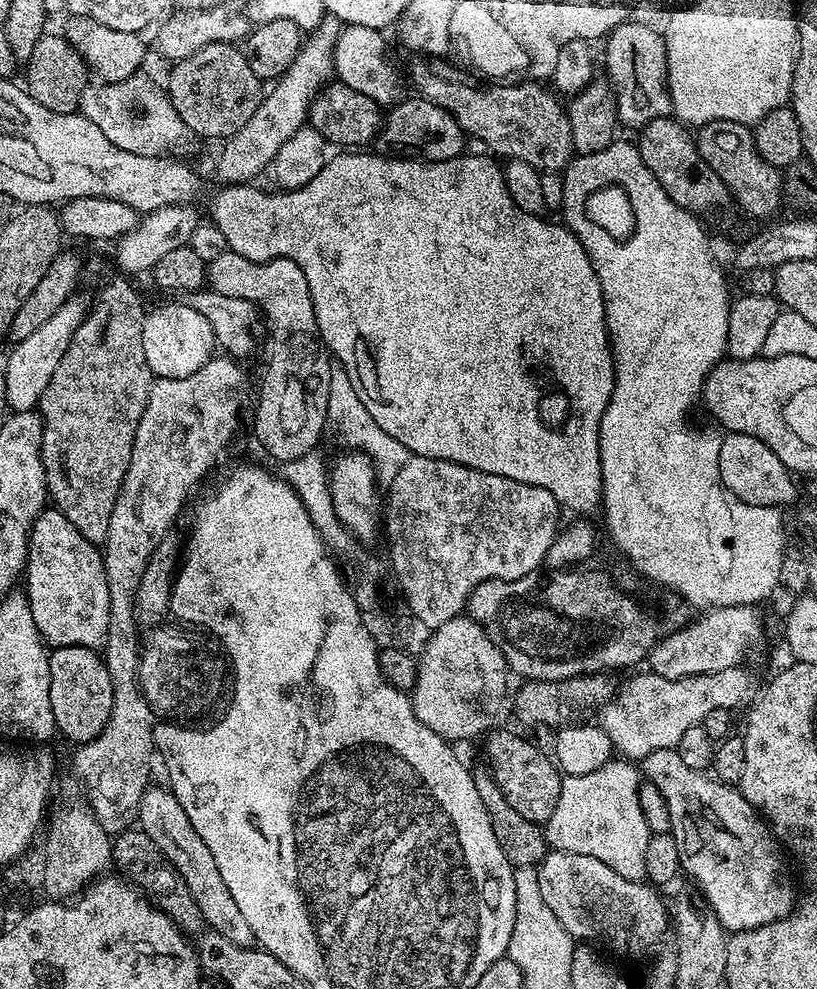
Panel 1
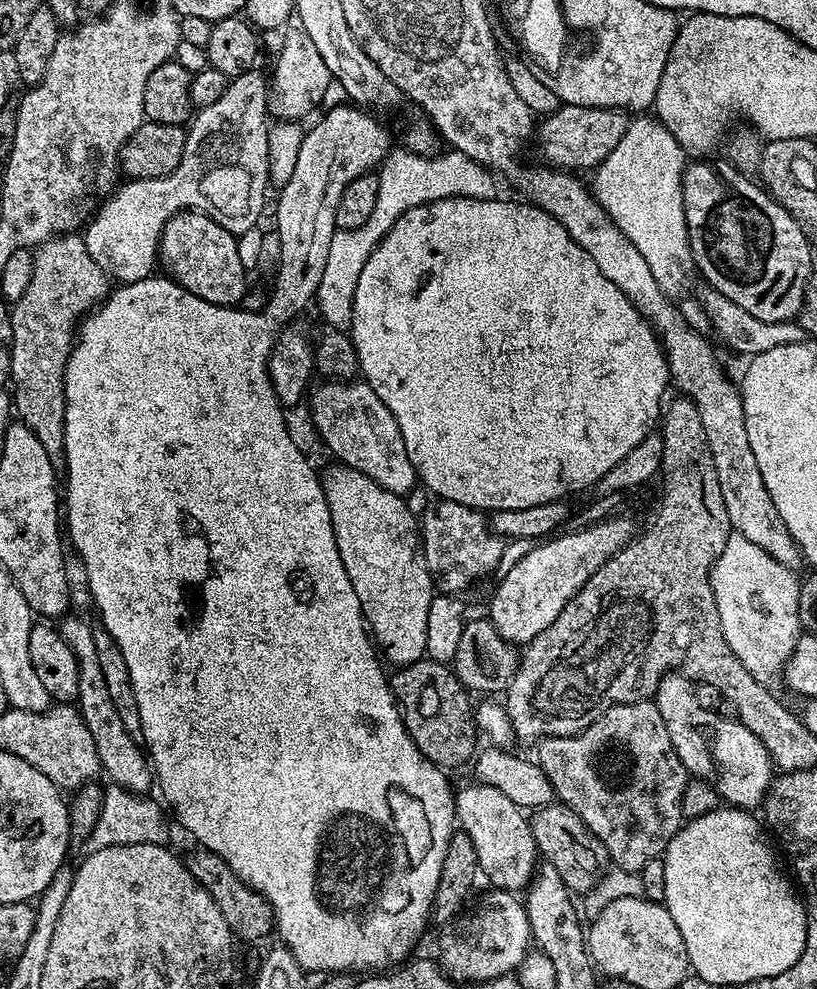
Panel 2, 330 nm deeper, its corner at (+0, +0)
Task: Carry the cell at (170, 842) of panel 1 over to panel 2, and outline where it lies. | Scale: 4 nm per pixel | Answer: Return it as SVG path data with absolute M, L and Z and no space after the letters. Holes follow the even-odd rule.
M65 615L59 621L58 630L66 646L74 650L74 658L78 662L78 694L75 703L78 705L80 717L86 722L86 730L90 730L90 738L94 738L103 775L108 775L112 779L109 781L115 787L125 788L127 792L151 793L151 788L152 791L154 788L152 765L137 737L132 736L126 726L122 726L122 718L118 718L118 710L114 710L114 701L106 691L102 665L98 662L98 650L94 646L93 625L90 626L86 621L72 615Z

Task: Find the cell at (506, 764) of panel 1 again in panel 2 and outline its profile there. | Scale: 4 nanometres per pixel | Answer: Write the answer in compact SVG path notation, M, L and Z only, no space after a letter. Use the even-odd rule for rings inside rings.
M551 802L531 813L530 823L537 853L558 870L562 882L566 882L568 891L573 894L587 894L604 873L609 871L610 861L606 846L584 825L582 818L572 808L559 802Z

